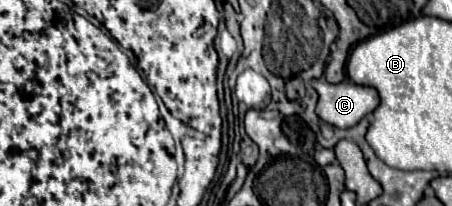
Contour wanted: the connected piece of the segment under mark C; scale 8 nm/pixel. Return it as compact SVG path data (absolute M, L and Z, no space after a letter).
M313 79L313 89L319 93L319 101L317 101L317 115L333 125L333 127L341 127L341 129L349 129L349 127L355 127L365 115L373 113L379 105L379 95L373 87L363 87L363 85L357 85L353 81L343 81L343 83L329 83L327 79Z

